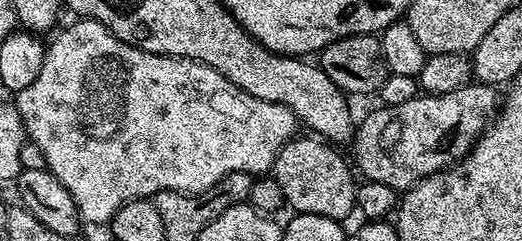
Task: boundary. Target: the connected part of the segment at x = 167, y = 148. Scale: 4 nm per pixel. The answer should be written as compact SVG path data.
M78 17L73 21L75 23L71 27L64 28L51 43L48 43L46 56L40 65L40 73L36 73L36 81L32 81L32 85L17 92L16 102L29 142L38 146L43 159L41 162L46 170L53 173L56 181L60 181L60 185L64 185L68 193L72 193L78 218L83 224L109 224L110 218L125 203L133 199L150 199L157 191L179 191L185 195L199 195L201 191L212 189L212 185L216 185L220 177L228 177L228 173L246 171L255 177L261 176L273 168L280 149L284 149L287 141L299 134L300 124L292 109L284 105L276 105L272 101L260 101L260 97L252 97L252 93L244 93L244 89L232 85L232 81L216 73L216 69L198 63L194 59L173 59L170 55L148 53L144 49L135 47L133 43L120 41L95 19Z

